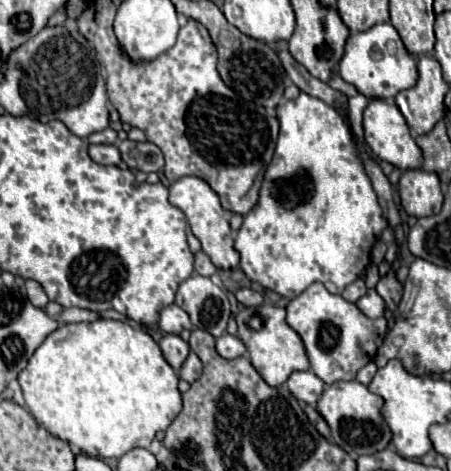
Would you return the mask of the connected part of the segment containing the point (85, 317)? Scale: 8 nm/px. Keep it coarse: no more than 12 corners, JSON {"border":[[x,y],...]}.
{"border":[[64,308],[56,318],[66,322],[88,322],[100,316],[82,308]]}

